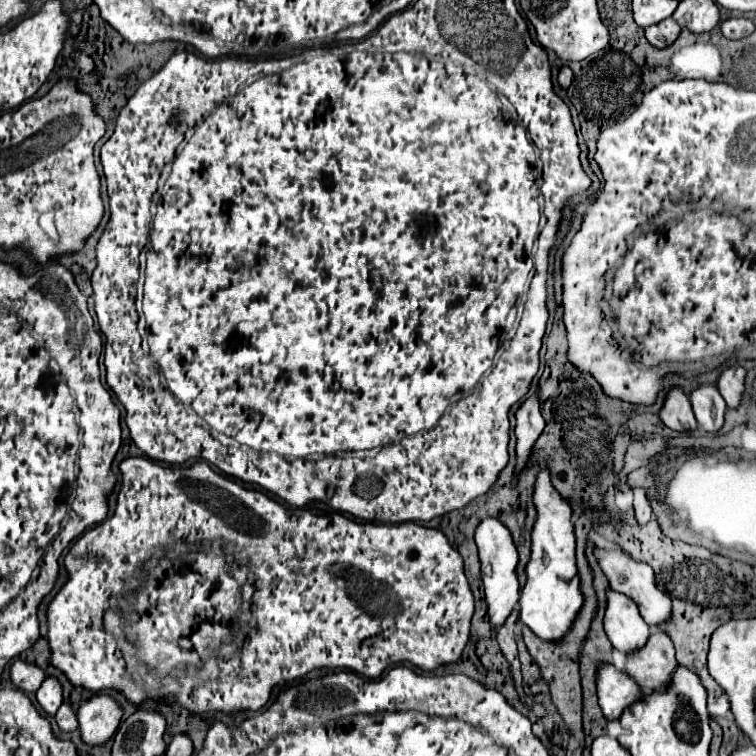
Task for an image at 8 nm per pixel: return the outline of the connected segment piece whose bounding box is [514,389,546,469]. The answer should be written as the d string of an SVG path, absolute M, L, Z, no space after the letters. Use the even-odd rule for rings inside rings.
M538 389L526 399L522 401L522 405L516 411L516 455L518 455L518 465L516 469L522 469L528 461L530 449L534 445L534 441L540 437L542 429L544 429L546 421L540 415L540 399L538 399Z

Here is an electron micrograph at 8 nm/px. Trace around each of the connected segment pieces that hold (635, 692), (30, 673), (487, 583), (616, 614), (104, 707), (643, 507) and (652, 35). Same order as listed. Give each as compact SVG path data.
M598 663L596 669L598 703L606 719L618 719L626 705L632 705L640 695L640 687L632 677L618 671L612 663Z
M14 661L14 665L10 667L12 685L26 691L26 693L34 693L38 689L38 685L42 685L44 679L46 679L46 673L32 663Z
M486 517L480 521L474 533L476 545L478 545L478 557L482 563L482 581L486 591L486 605L488 605L488 619L494 627L502 627L512 613L514 605L518 603L518 579L516 579L516 563L518 563L518 551L510 537L510 531L504 523L500 523L496 517Z
M606 589L606 611L604 611L604 631L612 645L622 653L630 653L646 643L650 627L642 621L638 607L624 593Z
M100 693L90 701L82 703L78 709L78 731L86 745L104 745L118 729L122 717L120 705Z
M634 489L634 517L638 525L644 525L652 517L652 509L648 505L648 497L644 489Z
M672 17L646 27L646 39L648 39L648 43L654 45L654 47L660 47L660 49L668 47L670 43L674 43L678 33L680 33L680 25Z

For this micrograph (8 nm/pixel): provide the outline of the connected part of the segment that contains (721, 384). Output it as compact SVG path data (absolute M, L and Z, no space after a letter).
M732 365L724 369L718 377L718 391L724 397L728 407L738 407L742 391L744 391L744 373L746 369L742 365Z

